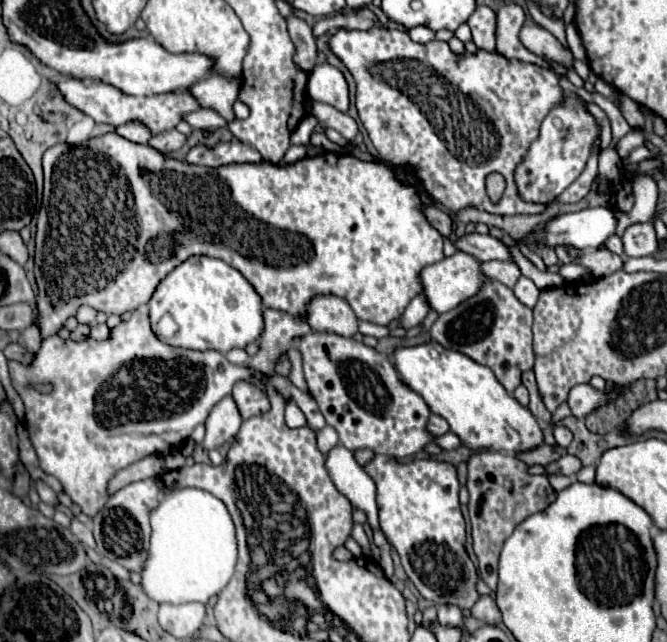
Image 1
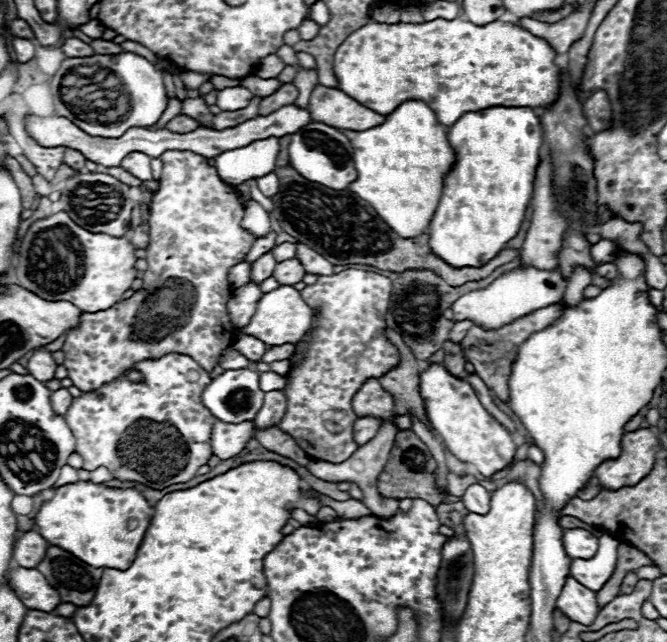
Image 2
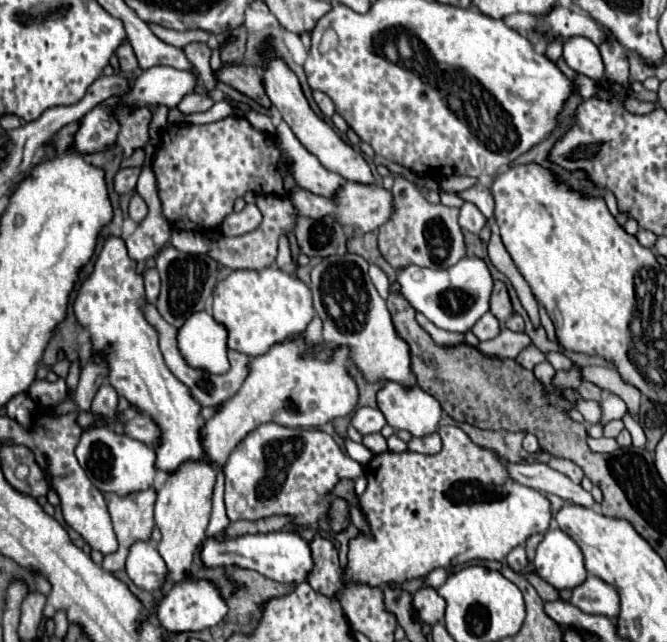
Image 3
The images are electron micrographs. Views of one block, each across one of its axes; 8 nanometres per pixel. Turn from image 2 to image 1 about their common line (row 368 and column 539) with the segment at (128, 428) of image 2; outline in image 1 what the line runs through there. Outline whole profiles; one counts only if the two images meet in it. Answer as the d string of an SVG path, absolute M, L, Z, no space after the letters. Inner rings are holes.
M564 94L562 102L556 104L542 122L540 136L530 144L522 162L516 166L516 186L518 196L524 202L548 204L558 198L584 170L586 160L594 148L594 142L600 140L600 124L590 114L586 104L576 94Z

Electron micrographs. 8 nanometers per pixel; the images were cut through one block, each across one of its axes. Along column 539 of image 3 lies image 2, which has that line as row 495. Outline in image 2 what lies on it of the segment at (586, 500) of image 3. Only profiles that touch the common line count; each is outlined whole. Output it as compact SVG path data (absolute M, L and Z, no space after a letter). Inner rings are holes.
M472 484L462 496L462 504L466 506L468 512L486 514L490 510L490 492L480 484Z

